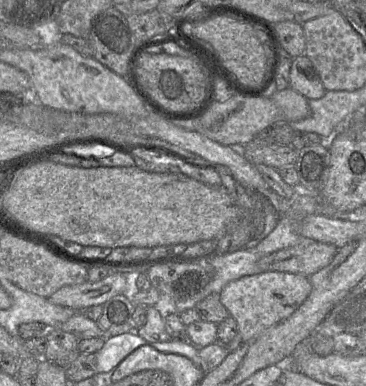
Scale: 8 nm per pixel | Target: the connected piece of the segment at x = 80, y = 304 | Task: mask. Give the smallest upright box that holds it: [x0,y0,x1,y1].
[47,272,139,311]

